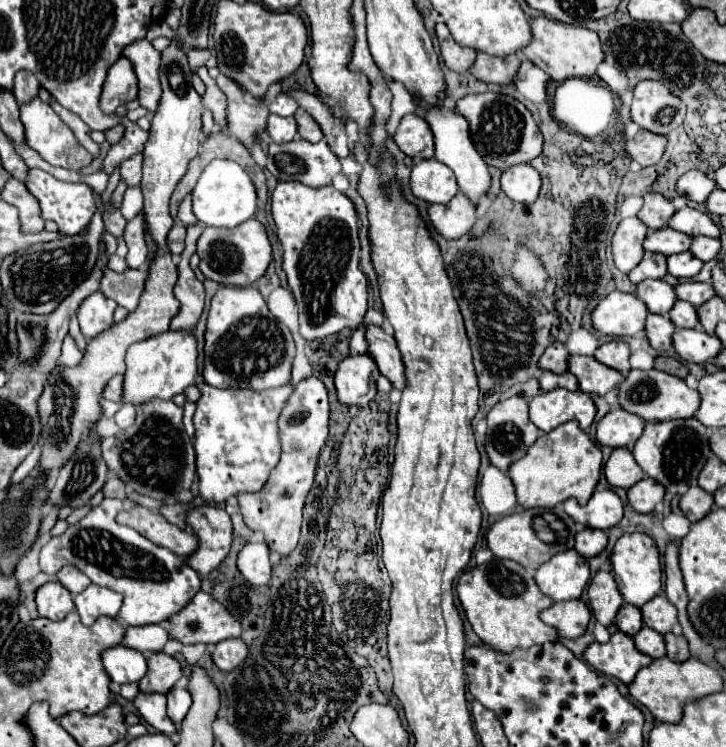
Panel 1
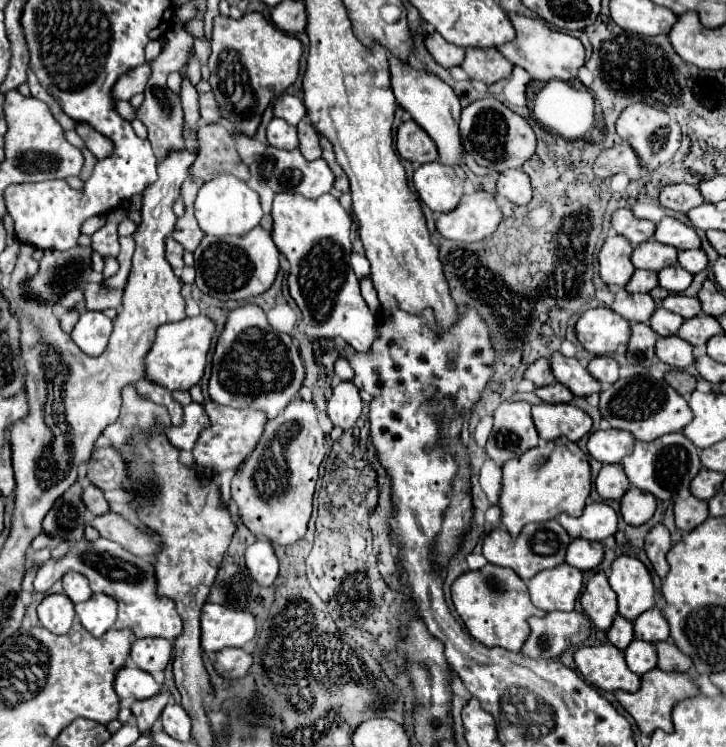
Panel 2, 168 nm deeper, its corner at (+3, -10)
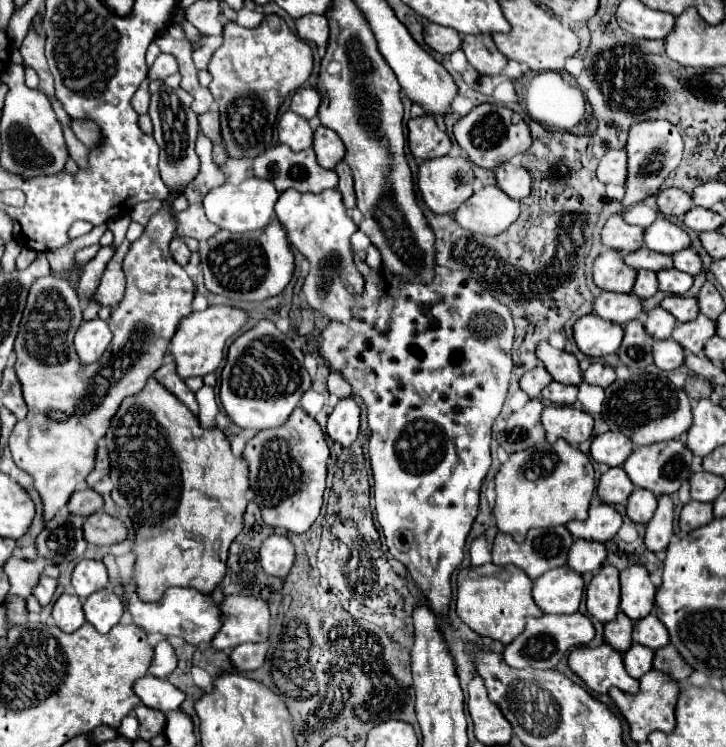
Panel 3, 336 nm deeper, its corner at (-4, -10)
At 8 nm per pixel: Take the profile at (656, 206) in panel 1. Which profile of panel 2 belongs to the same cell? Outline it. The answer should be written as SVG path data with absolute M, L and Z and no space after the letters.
M617 209L613 213L613 231L627 237L633 245L639 245L643 241L649 241L653 237L653 231L657 229L655 221L639 219L633 215L631 209Z

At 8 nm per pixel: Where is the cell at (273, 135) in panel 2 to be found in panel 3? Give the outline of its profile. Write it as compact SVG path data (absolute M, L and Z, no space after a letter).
M286 111L278 121L280 143L286 143L292 151L302 151L312 147L312 127L294 111Z

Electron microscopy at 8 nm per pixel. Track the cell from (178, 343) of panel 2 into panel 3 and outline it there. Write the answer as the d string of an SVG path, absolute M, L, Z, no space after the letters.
M212 305L206 311L194 311L186 319L182 319L176 335L172 337L170 343L170 353L174 355L178 375L182 379L192 377L192 375L208 375L212 373L224 355L224 345L230 337L234 337L248 321L248 313L238 307L228 307L228 305Z

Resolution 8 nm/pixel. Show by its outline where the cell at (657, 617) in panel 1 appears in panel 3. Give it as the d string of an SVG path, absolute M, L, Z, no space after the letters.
M650 613L648 617L644 619L638 619L634 623L634 629L632 629L632 639L644 647L650 647L650 649L660 649L664 645L670 643L668 639L668 631L666 627L660 623L660 619L656 619L656 613Z

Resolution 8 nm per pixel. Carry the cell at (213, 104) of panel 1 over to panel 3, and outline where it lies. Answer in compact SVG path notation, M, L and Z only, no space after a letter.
M166 89L166 95L152 95L150 111L148 111L154 123L154 139L160 145L160 175L172 195L180 195L200 171L198 155L194 151L194 143L198 135L198 119L190 109L190 103L192 97L186 91Z

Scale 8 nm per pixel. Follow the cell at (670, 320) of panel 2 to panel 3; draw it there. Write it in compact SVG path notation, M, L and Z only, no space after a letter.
M660 307L646 311L644 329L646 329L654 339L668 339L668 337L672 335L672 329L674 329L674 327L676 327L676 319L674 319L668 311L664 311L664 309L660 309Z

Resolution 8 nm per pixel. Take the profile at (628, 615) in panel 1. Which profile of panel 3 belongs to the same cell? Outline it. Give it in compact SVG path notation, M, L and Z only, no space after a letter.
M618 613L618 619L604 625L604 641L620 653L626 653L632 647L632 621Z

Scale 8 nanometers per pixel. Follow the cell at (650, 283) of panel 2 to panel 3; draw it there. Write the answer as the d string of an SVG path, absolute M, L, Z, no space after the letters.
M640 269L636 275L636 283L632 289L640 299L648 299L658 291L658 279L656 273L648 271L648 269Z

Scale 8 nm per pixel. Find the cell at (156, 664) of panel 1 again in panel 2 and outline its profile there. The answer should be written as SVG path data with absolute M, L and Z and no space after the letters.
M163 689L157 697L151 697L151 699L143 699L143 701L135 701L131 711L133 715L137 717L137 725L139 725L139 731L149 731L153 727L153 723L157 721L157 717L161 715L163 707L167 705L171 693L167 689Z

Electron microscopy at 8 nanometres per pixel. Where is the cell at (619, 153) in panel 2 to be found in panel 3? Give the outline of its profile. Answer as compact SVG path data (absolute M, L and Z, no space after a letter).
M614 149L608 151L598 165L598 179L602 183L616 183L616 185L624 185L624 177L626 177L626 151L624 149Z

